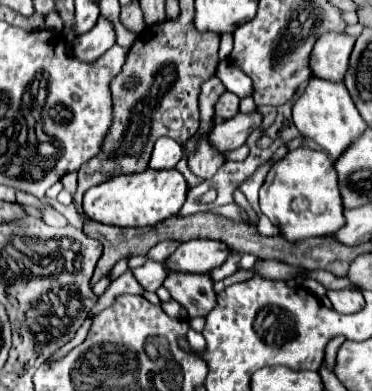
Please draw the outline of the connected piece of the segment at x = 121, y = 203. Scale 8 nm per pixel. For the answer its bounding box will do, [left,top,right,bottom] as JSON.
[83,170,189,226]

